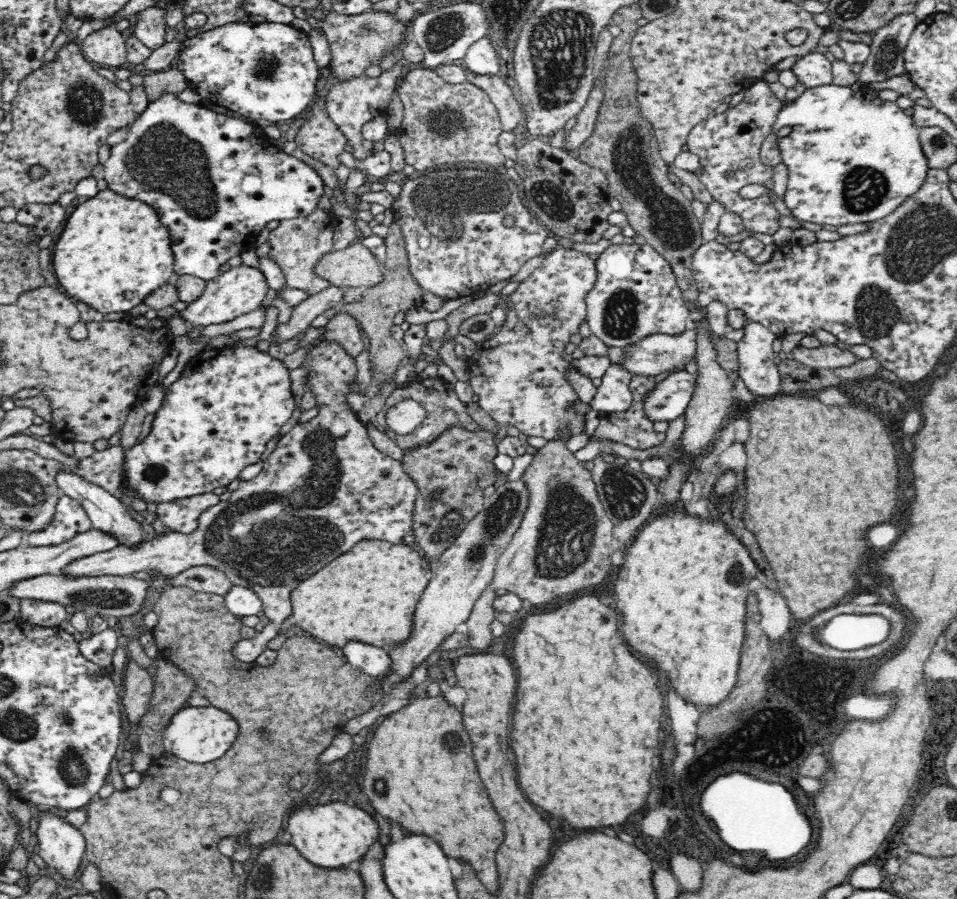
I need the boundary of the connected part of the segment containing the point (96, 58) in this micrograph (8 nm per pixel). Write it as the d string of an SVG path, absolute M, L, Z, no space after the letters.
M102 27L82 41L83 56L96 66L116 68L127 61L127 34L115 27Z

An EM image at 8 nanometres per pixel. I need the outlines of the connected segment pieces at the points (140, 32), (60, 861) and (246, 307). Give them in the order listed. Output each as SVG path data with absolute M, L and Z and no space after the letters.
M150 6L136 13L136 21L130 29L135 38L154 51L164 45L166 36L166 9Z
M33 808L38 811L35 831L39 844L38 856L49 868L55 868L56 872L62 874L64 880L72 880L78 868L83 866L86 846L84 835L64 817Z
M244 264L232 267L229 271L220 273L216 278L207 281L204 292L194 302L188 303L178 315L188 327L193 328L226 324L260 308L260 303L264 300L268 289L268 283L262 271Z

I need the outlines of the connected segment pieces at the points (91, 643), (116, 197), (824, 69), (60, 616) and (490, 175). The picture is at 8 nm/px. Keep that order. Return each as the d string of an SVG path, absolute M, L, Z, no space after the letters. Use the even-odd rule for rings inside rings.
M106 627L106 630L77 642L80 653L90 662L102 668L112 665L112 658L119 638L116 630Z
M107 188L79 204L64 224L66 227L53 246L51 271L60 288L73 300L85 302L103 315L132 310L174 274L169 230L161 223L155 208L141 200L126 198Z
M809 53L807 56L800 57L791 70L798 77L798 81L802 82L806 88L833 83L831 62L821 53Z
M22 599L20 602L20 616L30 624L36 626L59 626L62 620L68 620L70 610L64 605L37 599Z
M463 166L454 170L432 169L415 175L402 186L398 199L391 207L393 220L401 226L412 277L424 292L432 292L443 302L472 296L500 280L513 278L525 262L544 254L542 246L550 232L538 219L533 218L518 194L516 184L509 177L496 174L494 169L478 166ZM506 214L514 216L515 225L506 227L502 223Z

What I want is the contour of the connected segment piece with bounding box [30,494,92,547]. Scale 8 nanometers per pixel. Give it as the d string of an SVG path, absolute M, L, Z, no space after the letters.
M61 494L52 524L44 532L30 534L30 545L40 547L66 543L67 540L87 532L90 528L91 521L81 502Z

